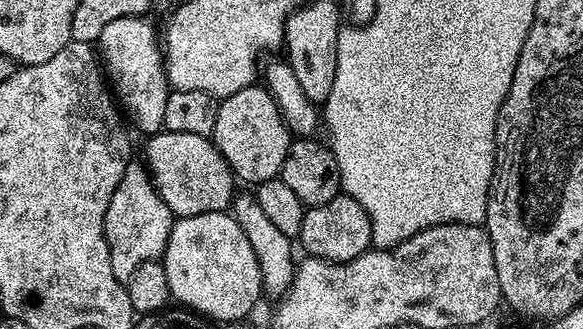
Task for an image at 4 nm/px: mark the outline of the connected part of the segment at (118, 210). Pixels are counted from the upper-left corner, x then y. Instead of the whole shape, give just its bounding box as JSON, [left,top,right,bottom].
[104,161,175,283]

